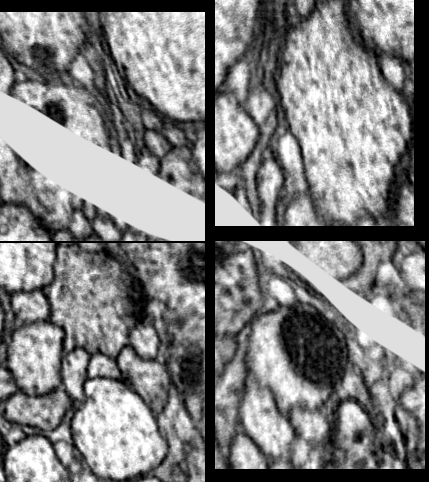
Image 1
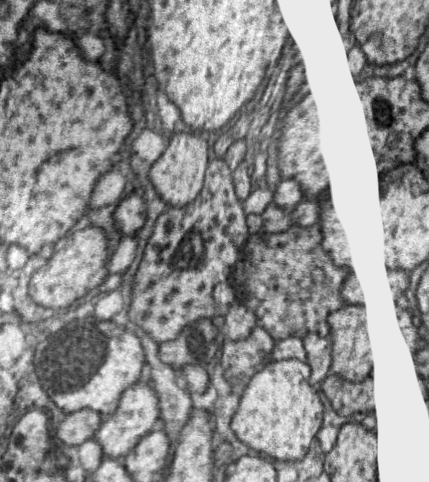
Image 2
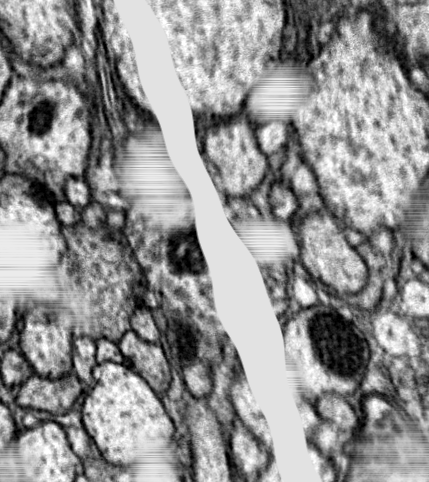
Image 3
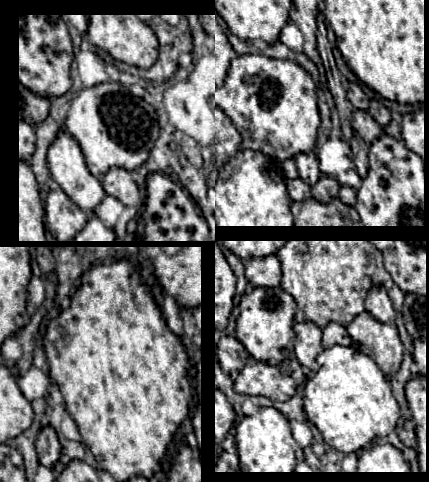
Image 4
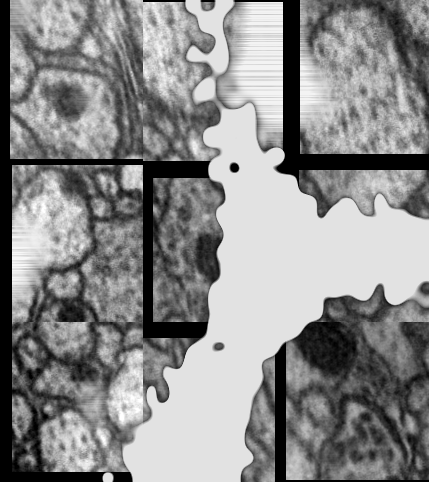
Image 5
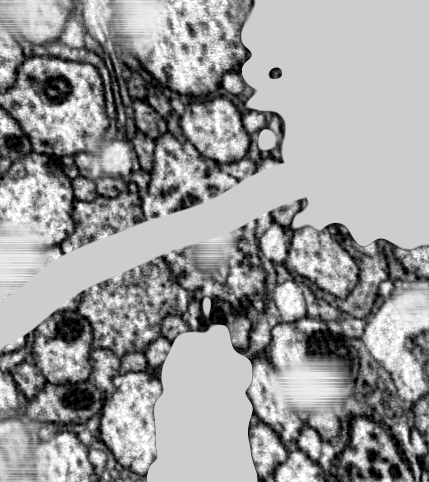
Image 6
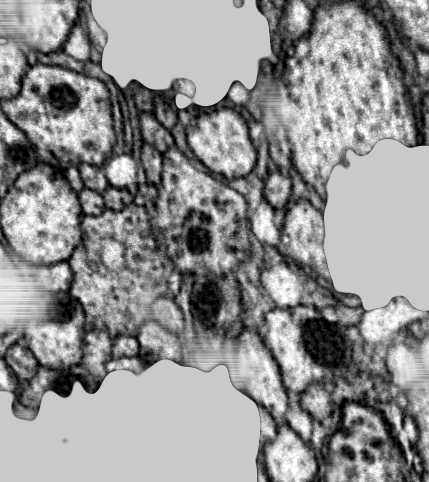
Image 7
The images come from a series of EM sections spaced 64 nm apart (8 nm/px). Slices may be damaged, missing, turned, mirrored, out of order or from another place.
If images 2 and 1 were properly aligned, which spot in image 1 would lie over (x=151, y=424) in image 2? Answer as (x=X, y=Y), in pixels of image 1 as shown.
(x=244, y=424)

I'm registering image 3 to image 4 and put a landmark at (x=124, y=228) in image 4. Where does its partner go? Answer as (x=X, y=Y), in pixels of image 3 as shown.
(x=339, y=448)

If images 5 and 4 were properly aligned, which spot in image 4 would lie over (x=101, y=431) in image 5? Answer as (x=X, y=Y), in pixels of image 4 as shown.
(x=301, y=430)

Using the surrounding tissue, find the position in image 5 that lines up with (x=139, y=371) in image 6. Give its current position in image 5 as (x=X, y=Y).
(x=142, y=346)

